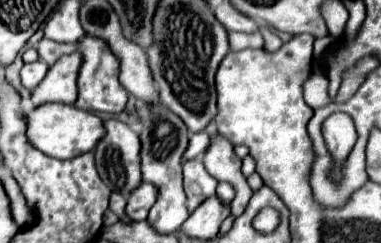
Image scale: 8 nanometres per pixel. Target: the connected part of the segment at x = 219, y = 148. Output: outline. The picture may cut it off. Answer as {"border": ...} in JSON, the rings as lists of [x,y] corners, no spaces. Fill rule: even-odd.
{"border":[[[216,132],[214,134],[214,146],[210,146],[210,150],[202,156],[202,162],[208,170],[208,174],[214,176],[218,182],[232,184],[232,188],[236,192],[236,196],[232,200],[232,214],[240,216],[254,192],[248,186],[246,176],[240,170],[242,162],[234,154],[234,146],[226,138],[220,138],[220,134]]]}

